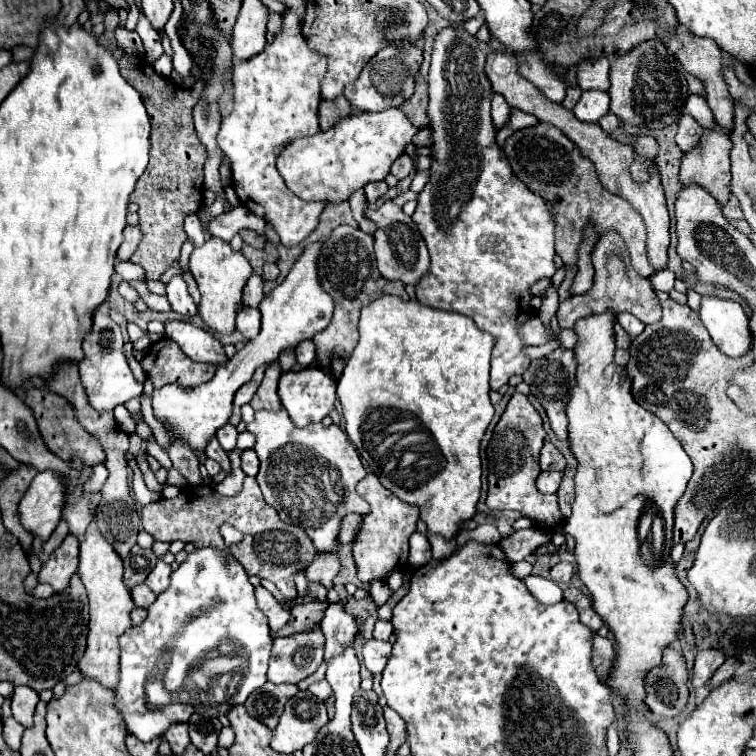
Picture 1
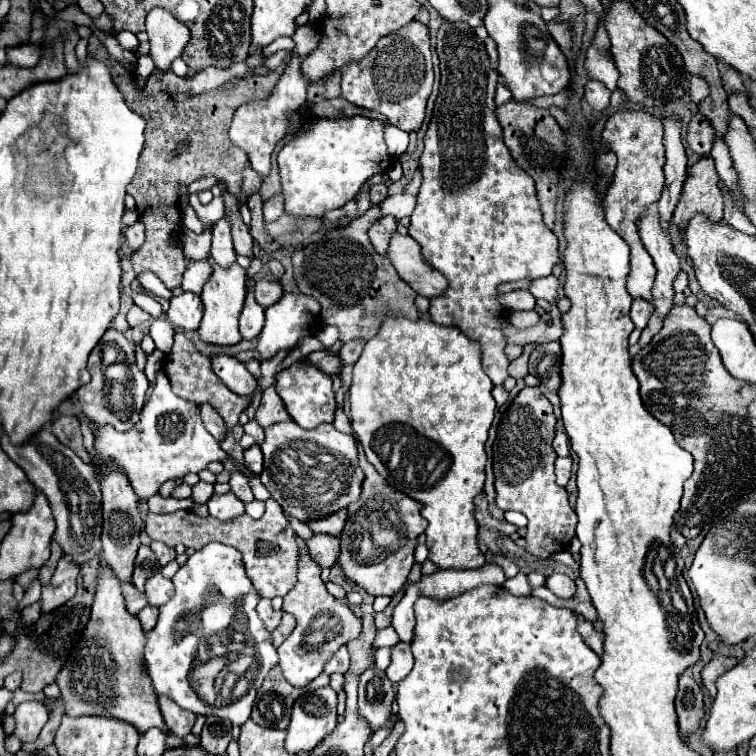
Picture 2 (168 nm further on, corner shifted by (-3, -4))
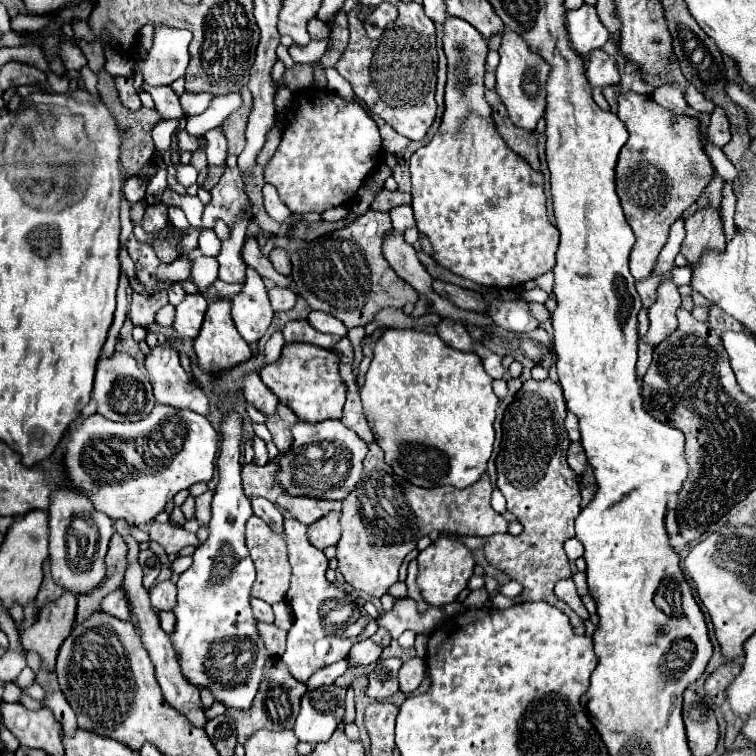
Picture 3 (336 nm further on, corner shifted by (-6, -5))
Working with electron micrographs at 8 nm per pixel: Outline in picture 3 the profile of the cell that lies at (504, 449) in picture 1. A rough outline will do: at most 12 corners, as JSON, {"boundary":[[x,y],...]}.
{"boundary":[[527,380],[503,416],[497,488],[519,536],[487,560],[525,600],[583,620],[553,594],[569,578],[579,482],[563,390]]}

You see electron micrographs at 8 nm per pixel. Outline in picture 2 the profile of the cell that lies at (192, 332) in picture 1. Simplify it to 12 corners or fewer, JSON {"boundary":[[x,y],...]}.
{"boundary":[[212,357],[212,369],[230,391],[256,393],[256,377],[236,357]]}

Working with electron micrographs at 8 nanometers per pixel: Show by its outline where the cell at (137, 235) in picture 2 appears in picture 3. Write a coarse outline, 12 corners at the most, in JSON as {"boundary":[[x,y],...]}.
{"boundary":[[165,204],[147,206],[141,226],[145,232],[169,224]]}

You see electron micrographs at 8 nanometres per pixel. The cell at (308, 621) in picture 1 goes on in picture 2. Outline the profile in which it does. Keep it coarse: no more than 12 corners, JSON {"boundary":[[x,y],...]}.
{"boundary":[[282,613],[280,625],[272,631],[272,643],[278,645],[292,633],[296,619]]}

